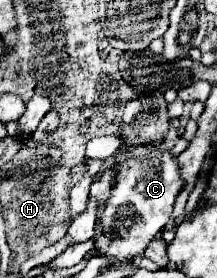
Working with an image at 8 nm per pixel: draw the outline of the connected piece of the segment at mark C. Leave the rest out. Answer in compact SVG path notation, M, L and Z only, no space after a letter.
M158 151L150 157L130 157L116 165L114 187L106 207L94 227L94 247L98 255L126 261L142 255L148 243L170 221L170 213L178 193L182 191L182 175L178 159L170 151Z

